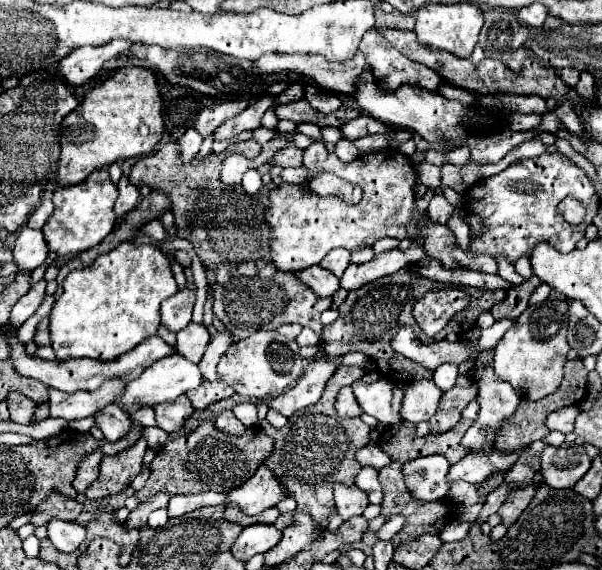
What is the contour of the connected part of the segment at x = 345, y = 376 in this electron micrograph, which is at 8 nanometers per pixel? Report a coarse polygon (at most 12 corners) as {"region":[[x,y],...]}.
{"region":[[339,366],[313,406],[273,438],[265,458],[297,512],[327,528],[333,486],[353,486],[369,426],[343,420],[335,396],[363,368]]}

